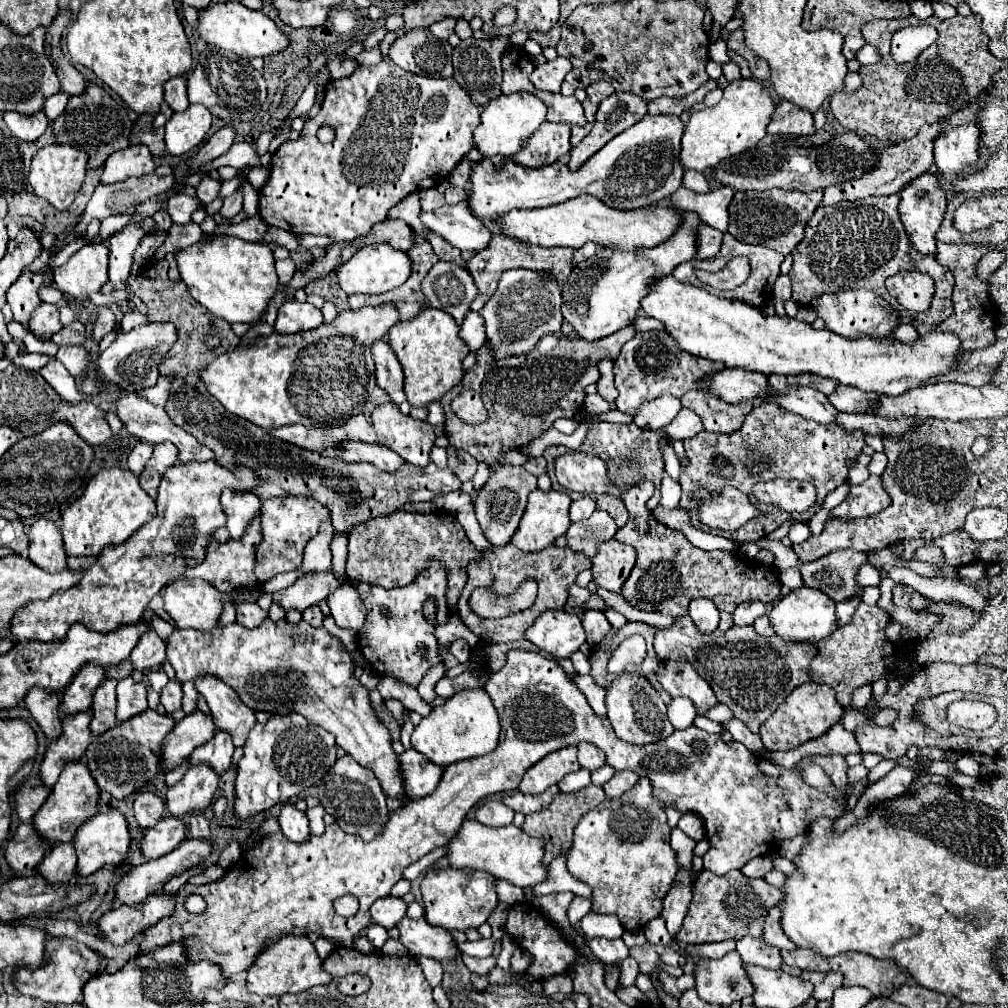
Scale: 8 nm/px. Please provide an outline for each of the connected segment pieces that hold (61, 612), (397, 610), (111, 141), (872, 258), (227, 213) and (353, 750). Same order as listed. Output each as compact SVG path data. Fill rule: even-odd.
M188 462L166 470L156 496L156 516L142 530L120 546L106 546L94 566L84 570L82 580L70 590L56 592L48 600L26 604L12 618L12 634L18 640L54 642L64 638L72 624L80 622L94 632L112 632L124 624L140 622L148 602L172 580L180 578L188 566L204 560L210 534L224 526L220 494L224 488L248 492L256 486L254 472L240 466L236 472L218 462Z
M434 558L428 562L428 570L424 570L424 574L420 574L420 578L416 578L416 582L410 582L408 586L400 586L394 590L386 590L386 588L372 586L366 582L356 586L368 608L366 622L362 630L358 632L358 646L360 646L362 656L370 662L370 666L374 668L378 676L382 678L390 676L408 686L418 686L418 682L424 678L428 668L442 662L440 642L432 634L432 626L426 624L422 616L422 604L430 596L436 598L436 608L438 608L436 622L446 624L450 618L450 610L446 606L446 590L448 590L446 582L448 582L448 570L442 562L436 562ZM420 642L428 646L428 654L424 660L418 654Z
M86 84L84 94L70 96L64 114L52 122L54 138L58 144L68 144L88 154L88 166L100 168L106 158L128 146L128 136L132 130L132 120L128 118L128 108L124 102L114 100L102 86Z
M880 196L880 198L866 198L862 202L840 202L830 208L818 206L810 222L806 224L806 236L792 252L794 266L790 270L792 278L792 300L798 304L810 304L812 298L826 292L838 292L838 290L850 290L850 288L866 288L874 294L882 296L891 308L901 316L914 316L924 324L940 324L952 314L952 288L954 288L954 276L944 268L936 256L924 256L920 254L898 216L898 204L900 196ZM902 270L918 270L932 276L936 282L936 294L932 298L930 310L920 314L910 312L898 304L886 292L884 280L896 272Z
M238 186L238 190L232 196L224 198L224 206L220 208L220 214L224 218L234 218L240 210L242 210L242 186Z
M266 618L258 628L244 628L238 622L230 626L218 626L218 630L212 632L198 632L198 630L174 630L168 636L168 648L166 648L168 662L176 670L178 682L194 680L198 674L214 674L222 678L230 688L234 688L246 706L252 710L262 710L268 714L292 714L298 712L308 722L322 726L326 732L330 732L336 738L336 744L346 750L354 760L358 760L362 766L370 768L376 778L382 784L382 790L396 800L404 800L404 788L402 788L402 776L398 766L398 756L392 750L390 732L380 720L376 718L374 708L370 706L368 688L364 688L354 678L354 660L350 652L342 646L342 642L328 634L324 628L312 628L308 622L300 620L298 624L290 624L286 618L280 622L274 622Z

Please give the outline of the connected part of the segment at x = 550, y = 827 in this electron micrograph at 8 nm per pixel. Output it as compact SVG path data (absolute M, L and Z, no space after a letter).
M592 784L586 786L586 788L582 788L582 790L578 790L578 792L574 792L574 794L564 794L564 792L560 792L560 794L554 798L554 802L552 802L546 810L540 810L540 812L536 812L536 814L528 814L528 816L526 816L526 824L524 824L522 830L524 830L526 834L530 834L530 836L540 838L540 840L546 842L544 862L550 864L554 858L566 854L568 848L572 846L572 832L574 832L574 826L578 824L578 820L580 820L586 812L594 810L594 808L596 808L600 802L604 802L604 800L606 800L606 794L604 794L602 786L592 786Z

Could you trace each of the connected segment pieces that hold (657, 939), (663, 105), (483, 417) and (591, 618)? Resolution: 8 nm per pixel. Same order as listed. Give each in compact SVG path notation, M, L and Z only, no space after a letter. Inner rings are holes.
M661 916L652 918L652 922L648 922L642 930L649 943L669 946L672 941L672 936L666 932L665 921Z
M708 80L706 84L702 84L692 94L686 94L686 96L680 96L680 98L668 98L668 96L654 98L654 100L648 102L648 114L676 114L676 116L680 116L692 104L702 102L704 96L706 96L706 92L714 90L716 86L718 86L716 80Z
M462 390L454 400L452 400L452 410L454 414L464 422L464 424L482 424L488 420L488 412L484 410L482 398L474 390Z
M586 610L582 616L582 626L586 630L588 644L592 648L600 646L602 640L606 638L606 634L612 630L612 624L606 620L604 612L600 612L600 610Z

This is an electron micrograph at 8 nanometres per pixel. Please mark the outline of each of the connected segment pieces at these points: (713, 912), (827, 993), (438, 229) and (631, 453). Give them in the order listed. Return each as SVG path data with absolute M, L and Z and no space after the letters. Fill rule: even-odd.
M702 870L696 882L692 884L692 902L690 910L676 932L676 940L682 946L690 944L710 944L720 940L740 940L750 934L760 938L760 930L764 928L764 918L768 910L784 900L784 894L770 886L766 880L754 880L744 876L740 870L732 870L724 876L716 876L708 870Z
M802 972L800 978L814 984L812 996L816 1000L832 1000L834 990L842 986L844 976L840 972Z
M460 202L456 206L442 206L434 212L420 212L420 220L432 232L446 238L452 246L460 250L482 250L490 240L490 230L472 216L468 210L468 202Z
M594 424L582 442L580 450L592 450L600 456L608 466L608 476L618 486L634 486L642 478L652 480L656 492L660 490L662 474L664 474L664 456L660 450L660 442L664 438L664 430L642 430L636 424Z

